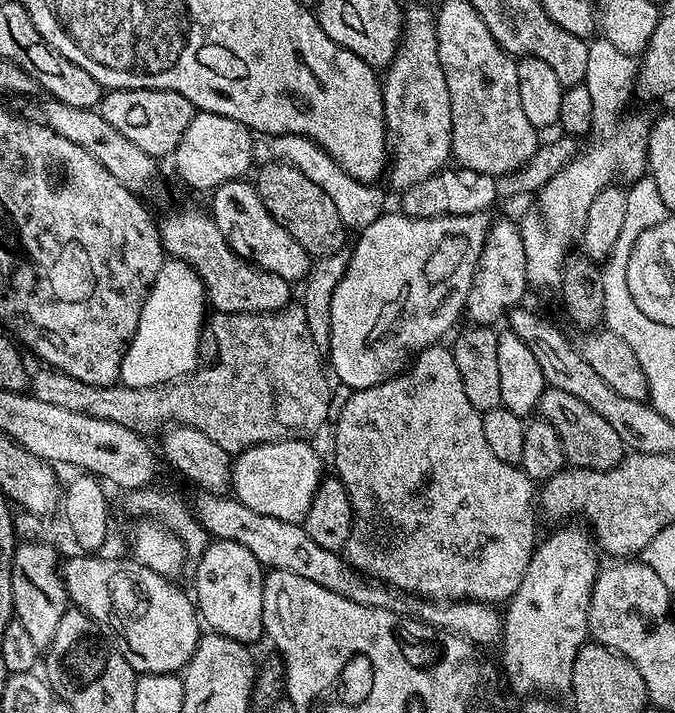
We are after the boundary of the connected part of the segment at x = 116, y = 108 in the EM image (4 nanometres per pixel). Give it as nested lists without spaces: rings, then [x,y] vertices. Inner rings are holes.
[[[114,88],[105,91],[98,111],[110,126],[114,126],[114,130],[126,134],[134,146],[146,150],[148,156],[163,158],[175,153],[178,142],[182,142],[182,134],[186,134],[186,126],[190,126],[198,110],[182,98],[182,94],[165,88]]]

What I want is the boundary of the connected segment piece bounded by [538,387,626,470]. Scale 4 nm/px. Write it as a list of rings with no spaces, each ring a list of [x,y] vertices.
[[[545,387],[538,412],[559,434],[560,440],[564,443],[567,463],[571,467],[610,470],[617,468],[624,460],[626,449],[622,438],[618,438],[614,431],[614,426],[610,426],[610,422],[606,422],[606,418],[601,418],[596,411],[590,410],[586,402],[574,398],[574,394],[566,394],[566,390]]]

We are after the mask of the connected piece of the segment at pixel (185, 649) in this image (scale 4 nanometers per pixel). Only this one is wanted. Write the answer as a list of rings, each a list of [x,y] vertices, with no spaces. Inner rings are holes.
[[[75,554],[68,561],[63,561],[62,575],[64,577],[64,589],[68,592],[68,599],[75,607],[79,608],[81,612],[85,612],[86,615],[92,617],[97,624],[103,626],[113,637],[115,637],[116,644],[120,647],[120,653],[126,658],[126,662],[130,662],[132,669],[137,674],[143,674],[145,676],[170,676],[173,674],[183,673],[184,667],[190,662],[190,658],[194,654],[194,650],[198,646],[202,635],[202,621],[200,613],[194,603],[193,597],[188,596],[182,589],[176,585],[169,577],[158,574],[154,570],[150,570],[146,566],[142,566],[138,561],[125,558],[125,560],[119,560],[116,556],[104,556],[100,554]]]

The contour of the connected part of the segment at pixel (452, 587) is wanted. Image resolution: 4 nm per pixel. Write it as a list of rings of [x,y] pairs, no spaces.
[[[437,342],[425,348],[419,356],[411,361],[410,367],[393,376],[391,380],[378,386],[358,388],[340,408],[340,417],[336,420],[336,468],[335,475],[346,486],[352,503],[352,533],[343,555],[349,564],[361,576],[391,586],[397,593],[409,597],[420,596],[424,602],[455,602],[458,600],[477,600],[480,604],[493,606],[503,605],[511,600],[512,595],[522,586],[522,578],[526,574],[526,566],[530,566],[530,558],[538,543],[536,536],[536,516],[538,517],[538,488],[523,468],[502,462],[490,450],[486,442],[486,430],[482,430],[483,415],[477,408],[470,406],[470,398],[466,398],[466,389],[462,386],[462,374],[458,374],[458,366],[454,362],[451,347]]]

